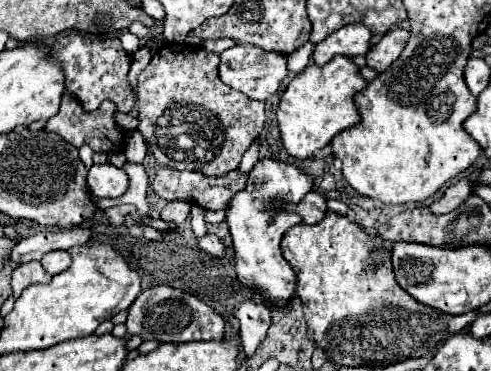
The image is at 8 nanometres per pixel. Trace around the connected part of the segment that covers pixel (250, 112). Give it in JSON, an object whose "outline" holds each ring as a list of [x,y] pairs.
{"outline":[[[163,44],[137,76],[137,108],[139,108],[139,126],[141,136],[155,146],[157,160],[167,168],[177,170],[197,170],[207,176],[223,176],[239,166],[243,152],[251,146],[253,138],[261,134],[265,124],[265,106],[263,102],[251,100],[249,96],[229,88],[217,76],[219,54],[207,52],[201,46],[193,44]]]}

